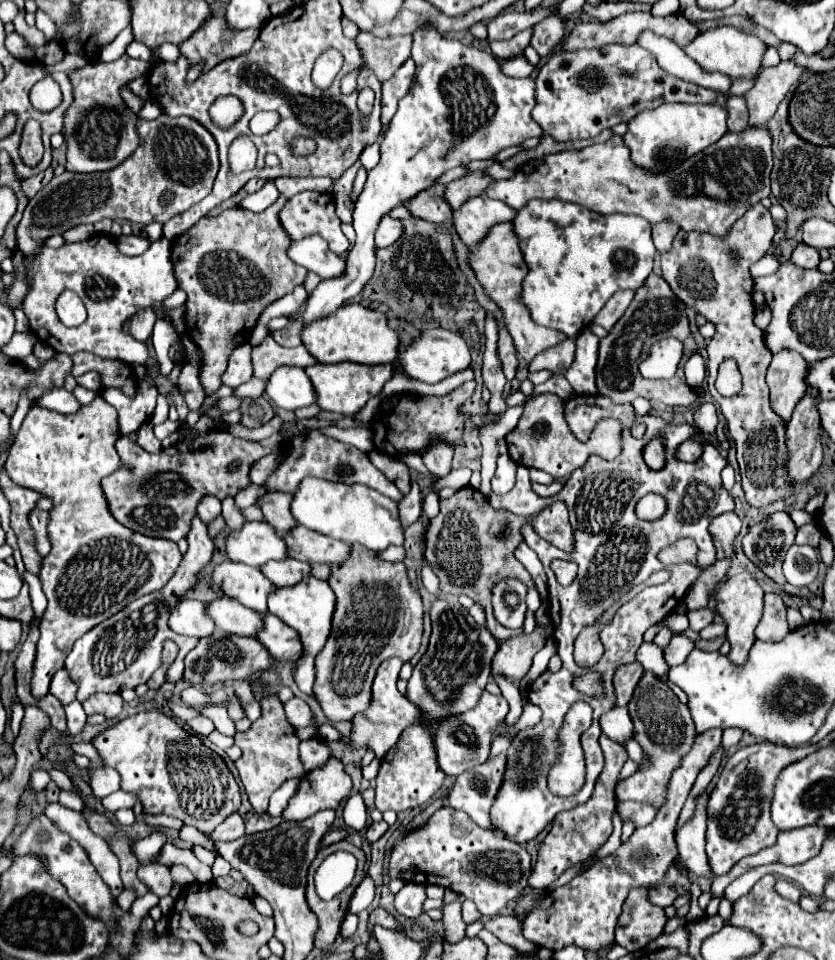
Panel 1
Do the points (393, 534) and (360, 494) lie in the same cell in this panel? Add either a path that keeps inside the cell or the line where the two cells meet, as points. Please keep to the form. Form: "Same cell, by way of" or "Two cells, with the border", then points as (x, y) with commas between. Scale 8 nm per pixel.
Same cell, by way of (369, 521)

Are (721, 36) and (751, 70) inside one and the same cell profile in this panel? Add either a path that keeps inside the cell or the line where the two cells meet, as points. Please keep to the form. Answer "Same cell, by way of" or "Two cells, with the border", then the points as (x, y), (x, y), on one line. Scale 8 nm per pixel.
Same cell, by way of (751, 66)

